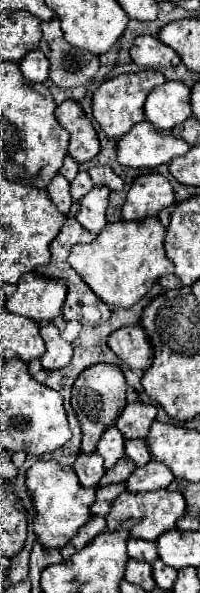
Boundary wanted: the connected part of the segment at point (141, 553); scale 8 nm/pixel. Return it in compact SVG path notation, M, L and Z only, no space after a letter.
M129 539L127 541L127 555L137 561L152 563L157 559L157 547L155 541L143 541L143 539Z

